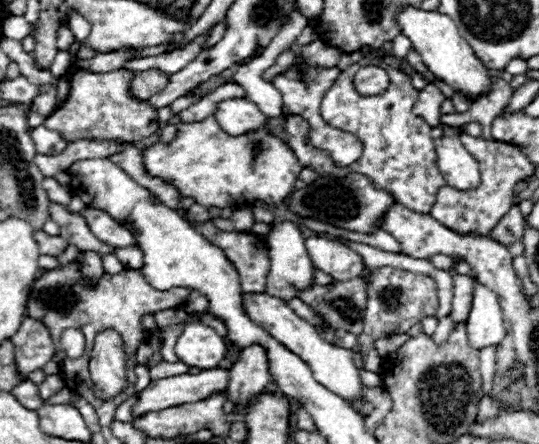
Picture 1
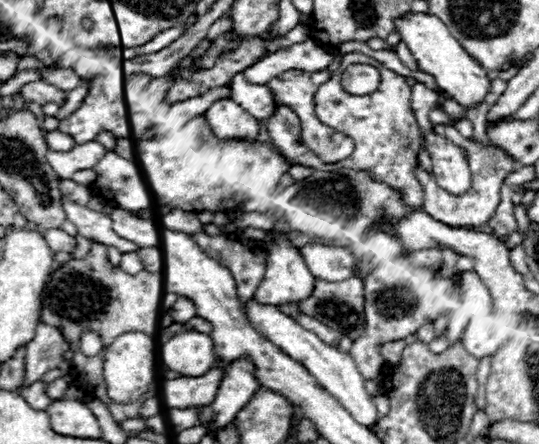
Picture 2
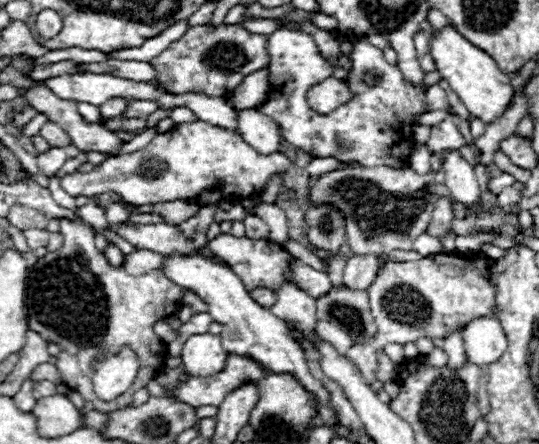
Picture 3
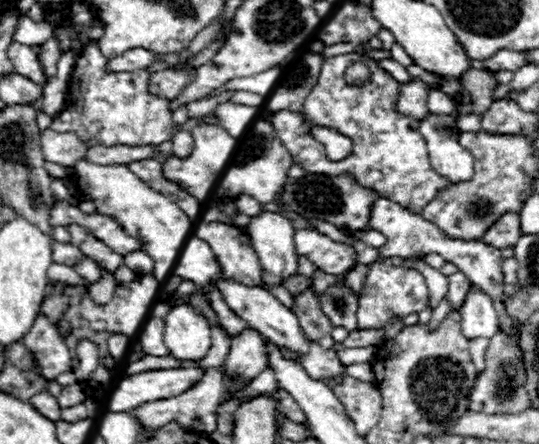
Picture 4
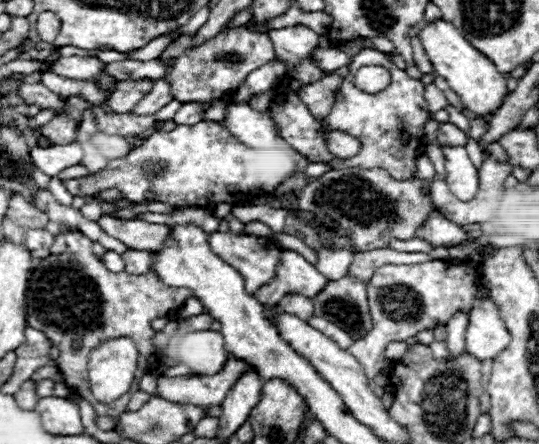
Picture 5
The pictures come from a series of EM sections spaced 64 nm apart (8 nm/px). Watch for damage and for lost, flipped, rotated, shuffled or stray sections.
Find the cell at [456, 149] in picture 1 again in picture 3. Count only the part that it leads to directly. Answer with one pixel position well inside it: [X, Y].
[461, 179]

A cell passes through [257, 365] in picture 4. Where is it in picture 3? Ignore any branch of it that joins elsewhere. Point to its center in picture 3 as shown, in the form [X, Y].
[234, 413]

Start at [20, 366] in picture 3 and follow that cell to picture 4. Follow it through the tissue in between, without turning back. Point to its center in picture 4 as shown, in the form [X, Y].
[49, 349]

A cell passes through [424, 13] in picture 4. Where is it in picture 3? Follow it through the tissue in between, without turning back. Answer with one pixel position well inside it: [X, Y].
[471, 72]

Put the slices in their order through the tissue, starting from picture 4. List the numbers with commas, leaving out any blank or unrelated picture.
4, 1, 2, 5, 3

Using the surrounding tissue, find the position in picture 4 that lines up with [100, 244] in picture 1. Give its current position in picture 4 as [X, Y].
[112, 251]

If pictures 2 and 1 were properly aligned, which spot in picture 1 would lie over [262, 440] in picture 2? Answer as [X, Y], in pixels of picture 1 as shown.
[270, 436]

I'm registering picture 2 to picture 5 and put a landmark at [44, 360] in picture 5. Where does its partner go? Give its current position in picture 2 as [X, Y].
[57, 361]

